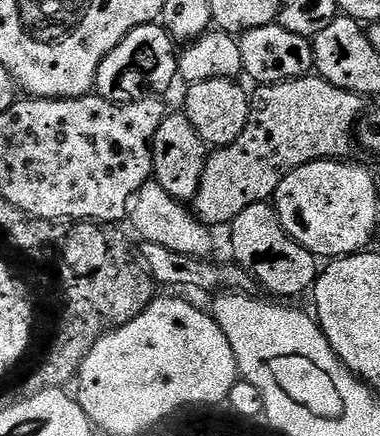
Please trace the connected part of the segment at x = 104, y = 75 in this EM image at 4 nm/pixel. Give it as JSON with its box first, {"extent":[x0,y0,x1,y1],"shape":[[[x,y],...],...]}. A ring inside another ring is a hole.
{"extent":[94,23,179,104],"shape":[[[161,23],[145,24],[136,26],[100,62],[100,70],[96,74],[94,87],[97,95],[110,100],[114,104],[132,104],[141,100],[147,94],[163,94],[173,86],[174,80],[179,79],[178,58],[179,49],[176,47],[174,37],[166,33]]]}

